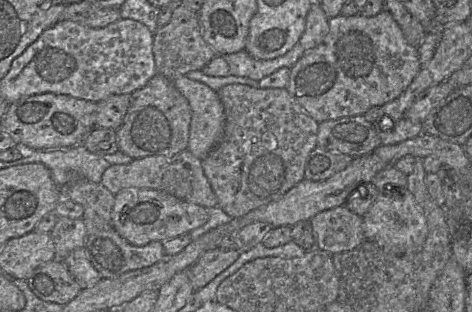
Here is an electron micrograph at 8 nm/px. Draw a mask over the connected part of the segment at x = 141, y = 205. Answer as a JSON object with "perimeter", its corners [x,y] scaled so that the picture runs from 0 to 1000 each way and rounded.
{"perimeter":[[[269,603],[242,625],[235,721],[258,763],[284,788],[307,788],[326,772],[347,776],[400,750],[430,724],[439,705],[436,667],[337,609]]]}

